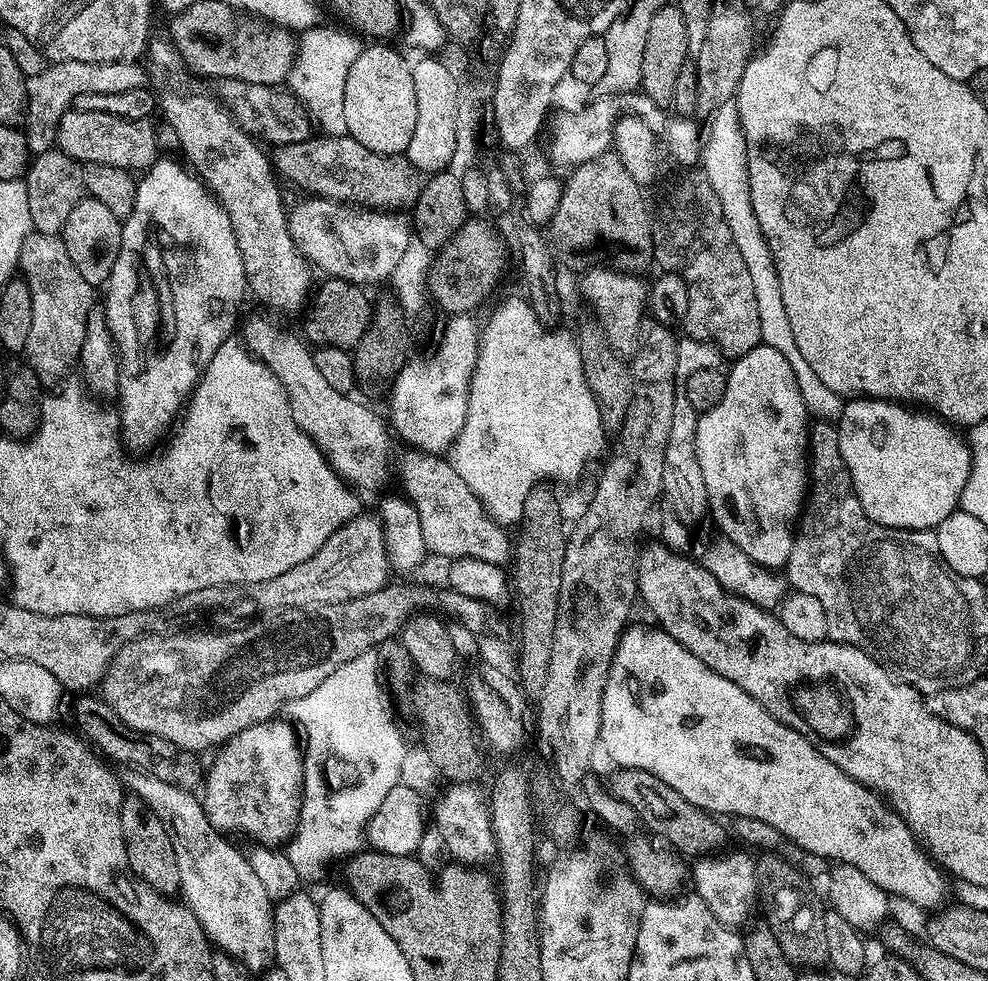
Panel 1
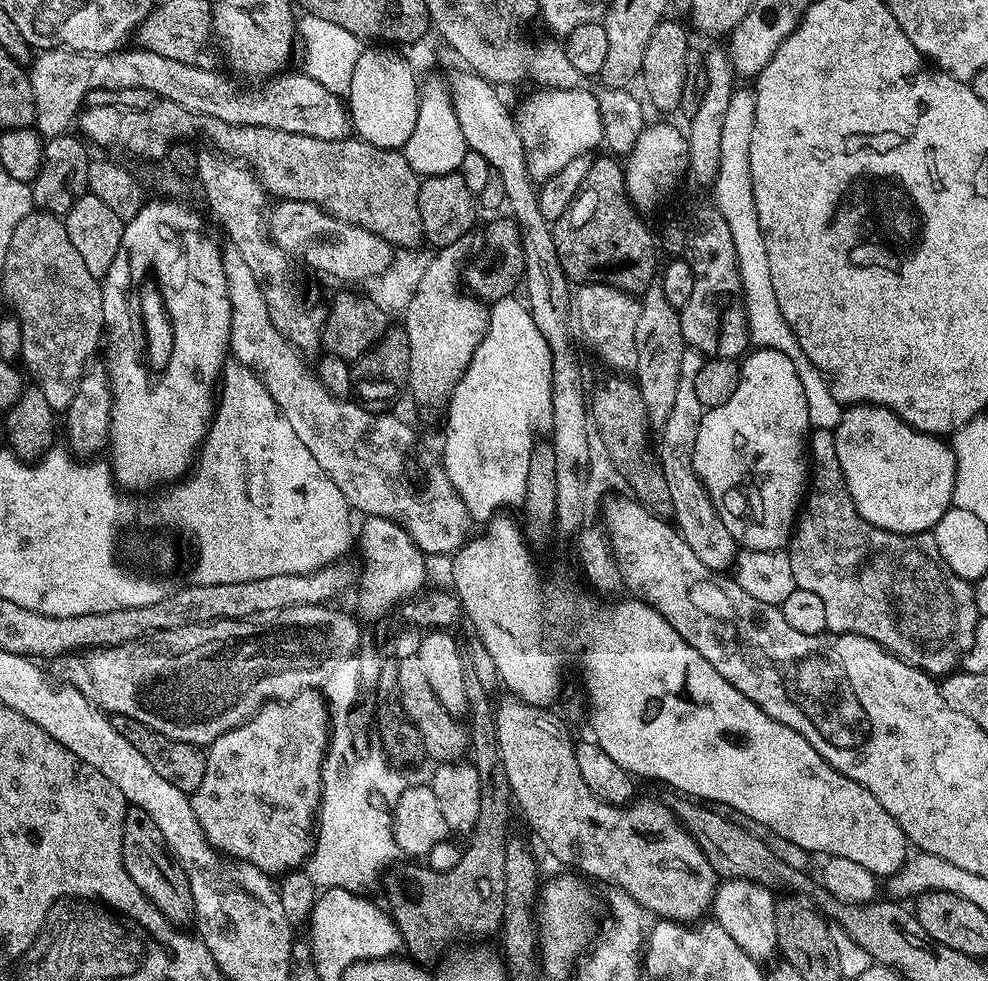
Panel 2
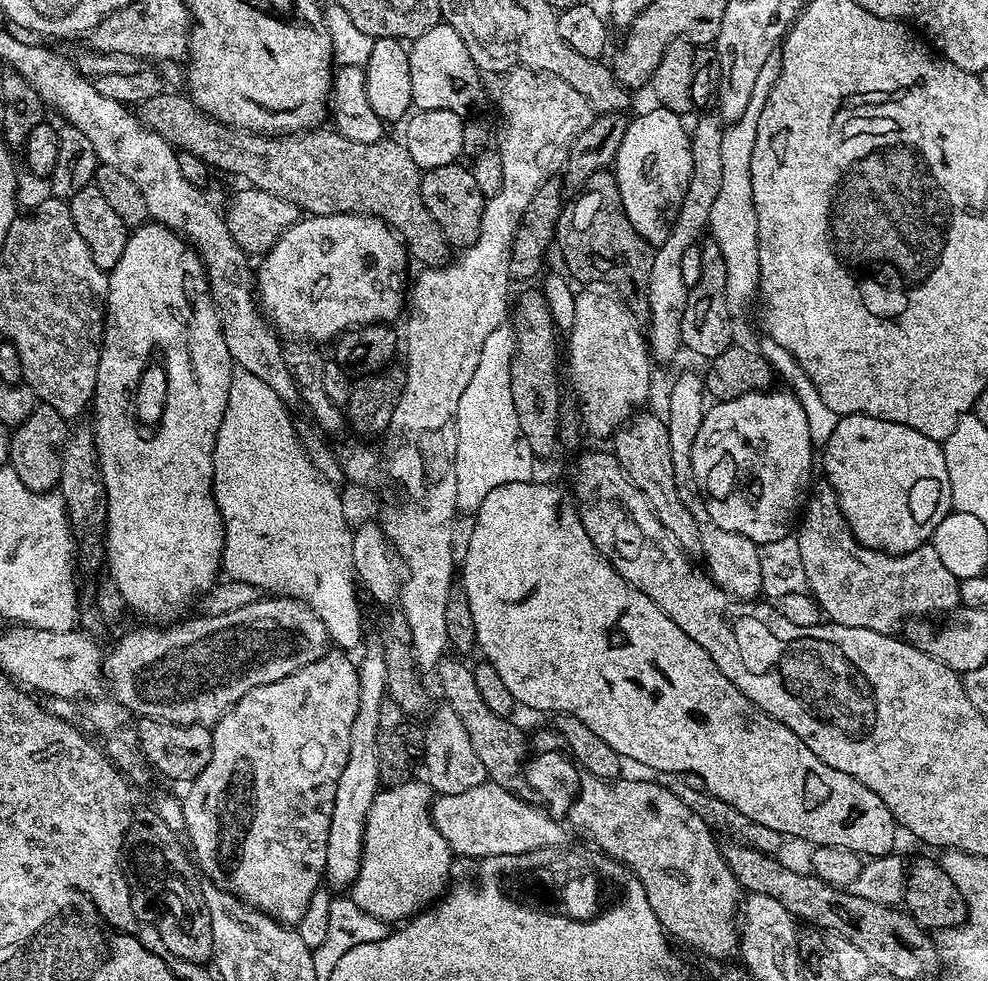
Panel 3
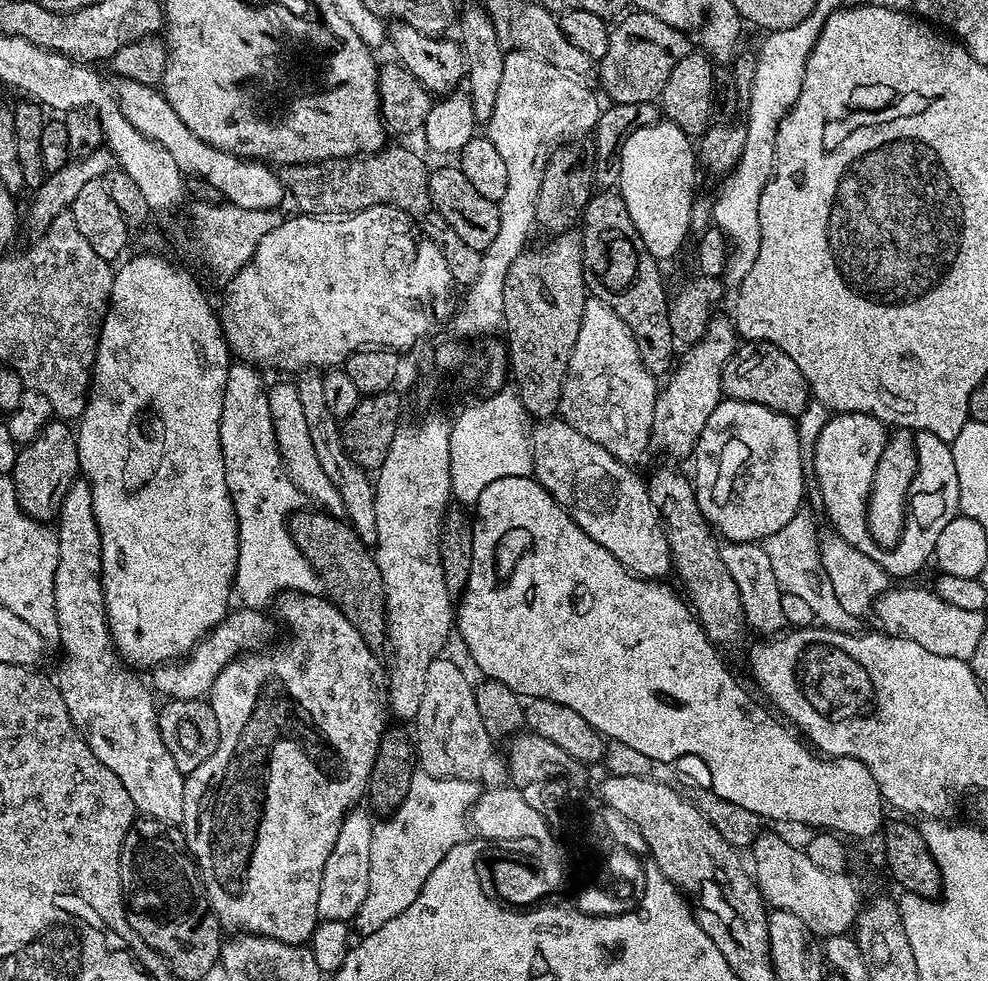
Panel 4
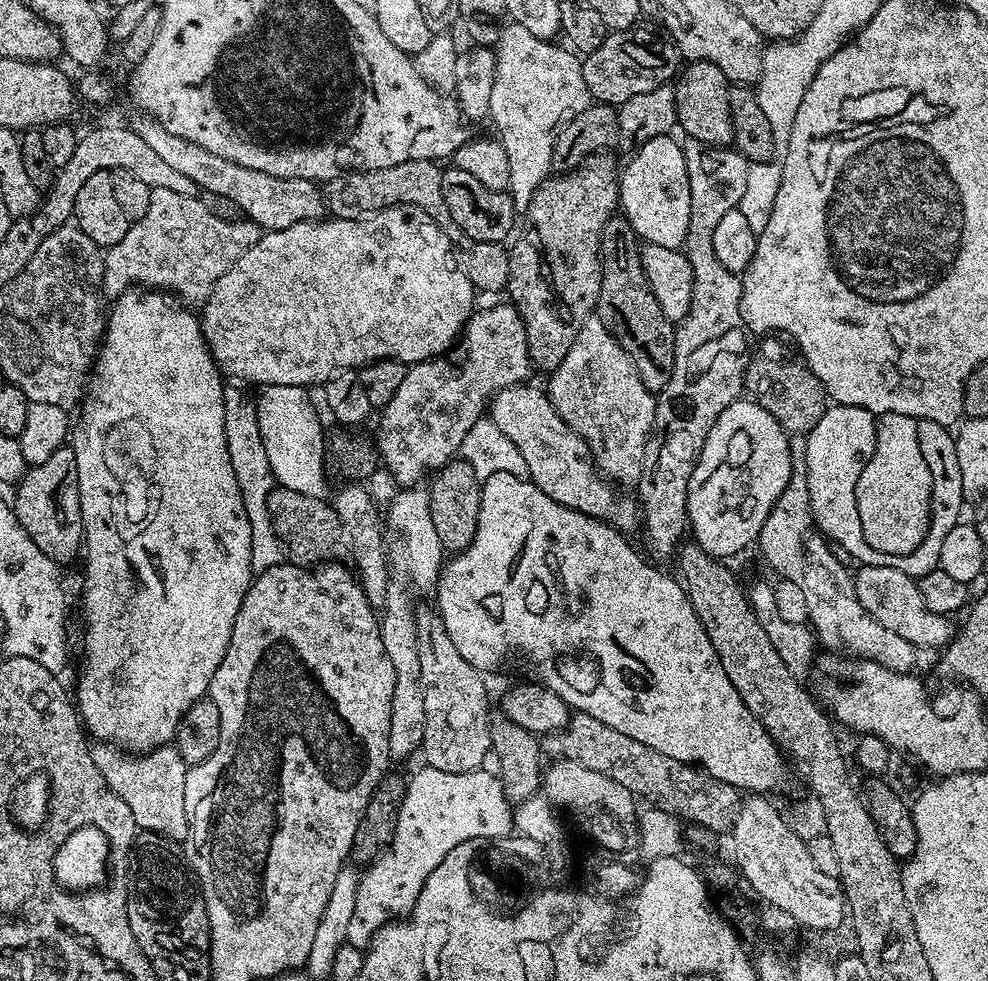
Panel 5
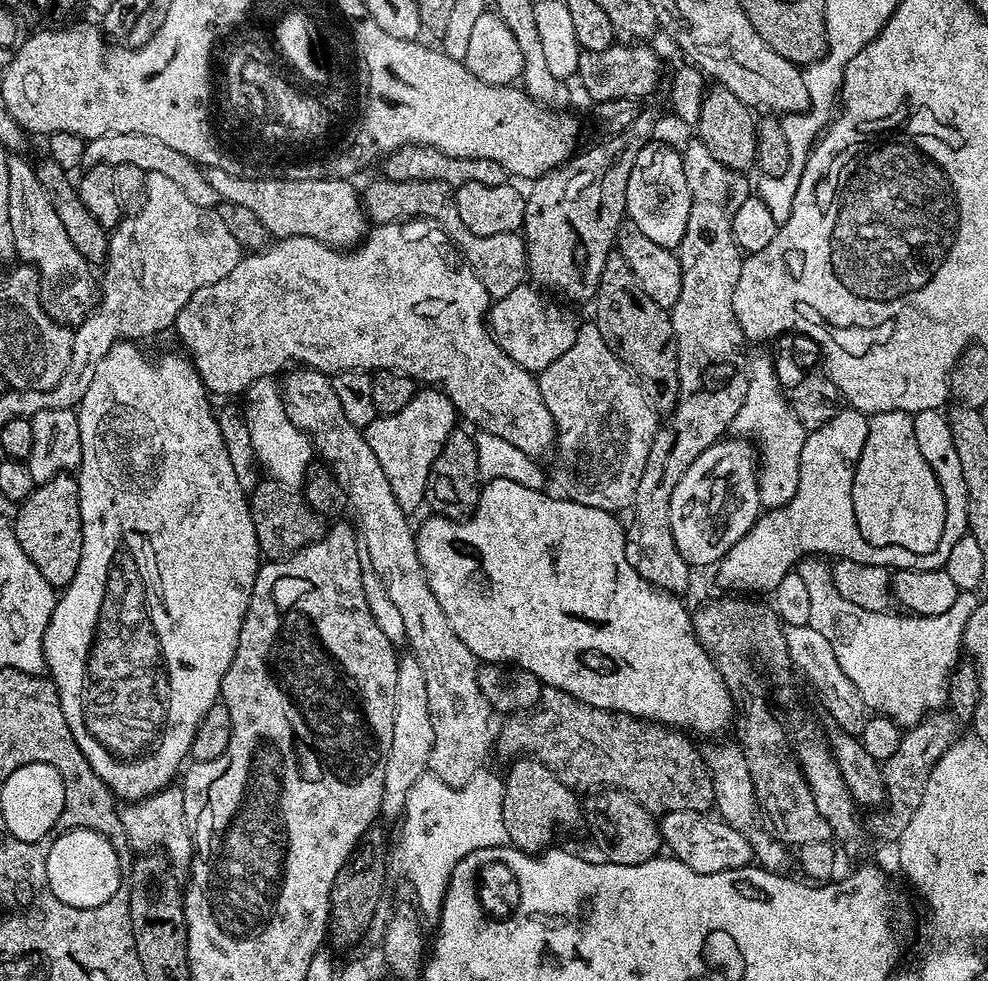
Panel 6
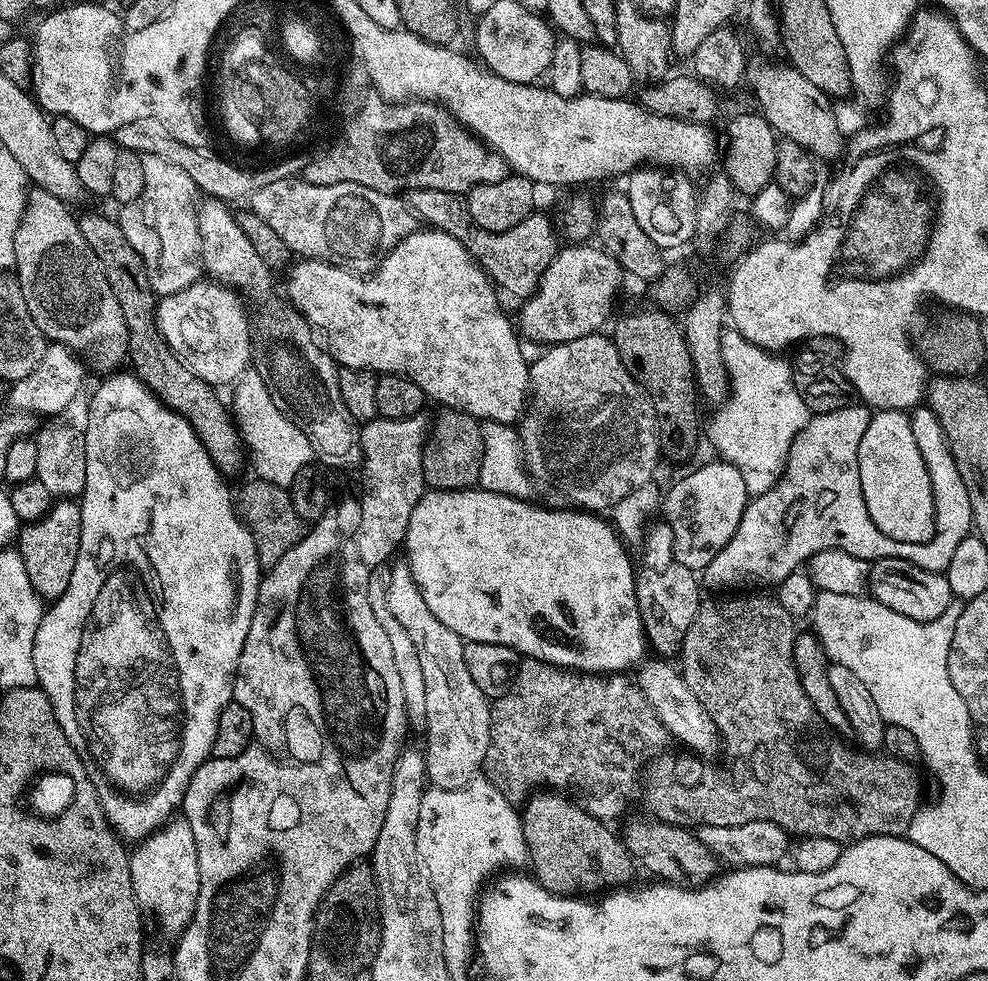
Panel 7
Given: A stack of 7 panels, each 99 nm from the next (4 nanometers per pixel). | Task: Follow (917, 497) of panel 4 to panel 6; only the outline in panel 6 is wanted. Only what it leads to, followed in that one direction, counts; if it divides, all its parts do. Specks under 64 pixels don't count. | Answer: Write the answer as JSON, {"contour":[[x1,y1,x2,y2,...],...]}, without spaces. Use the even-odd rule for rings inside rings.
{"contour":[[851,406,841,407,830,422,811,429,804,437,802,446,802,462,798,470,798,490,790,502,781,508,767,509,754,522,754,526,715,565,716,584,725,588,728,594,770,594,786,578,786,574,793,571,805,558,839,558,850,562,862,562,882,566,889,570,903,570,917,568,925,572,935,568,943,568,946,558,950,558,950,550,954,550,954,542,958,538,969,535,968,530,968,495,966,494,966,477,962,475,962,462,958,458,958,450,954,446,954,434,950,434,950,422,941,409,922,410,913,415,914,432,917,434,918,448,922,452,931,470,937,476,938,486,941,487,945,499,946,518,941,541,936,552,919,556,916,553,899,551,895,548,876,548,862,538,858,530,858,521,854,516,854,503,851,497,851,486,854,482,856,467,862,457,862,448,866,443,867,424,869,417]]}

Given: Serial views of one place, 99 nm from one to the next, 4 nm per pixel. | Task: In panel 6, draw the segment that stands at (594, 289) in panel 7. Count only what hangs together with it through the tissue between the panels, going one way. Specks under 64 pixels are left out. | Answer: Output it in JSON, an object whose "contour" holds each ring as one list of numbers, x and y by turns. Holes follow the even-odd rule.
{"contour":[[525,282,510,290,510,294,499,297,489,307,487,322,500,349,510,358,514,358,518,366,539,374,546,370,546,366,550,366,550,362,554,362,554,358,566,354,566,350,574,346,578,319,576,320,574,313,567,312,556,304,544,304,543,298,535,290,537,291,531,283]]}

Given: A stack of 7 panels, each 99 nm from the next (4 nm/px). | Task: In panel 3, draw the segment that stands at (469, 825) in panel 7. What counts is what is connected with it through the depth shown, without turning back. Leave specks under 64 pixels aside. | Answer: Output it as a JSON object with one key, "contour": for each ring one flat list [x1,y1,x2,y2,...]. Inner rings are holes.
{"contour":[[409,782,381,787,370,806,370,814,364,827,364,853,358,878,350,889,350,897,366,914,373,915,389,926,407,921,425,906,431,905,445,891,445,881,452,871,454,853,432,820,430,809,433,799,434,793,427,783]]}

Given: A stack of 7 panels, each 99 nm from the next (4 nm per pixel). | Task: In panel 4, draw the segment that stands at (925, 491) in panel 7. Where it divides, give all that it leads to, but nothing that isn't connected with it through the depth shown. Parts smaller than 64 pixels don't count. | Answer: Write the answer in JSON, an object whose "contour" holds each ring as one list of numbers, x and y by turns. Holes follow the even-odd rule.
{"contour":[[895,429,879,456,871,480,871,494,868,496,868,532,882,548,893,548,902,538,907,523,907,497,916,480,916,472,915,435,909,429]]}

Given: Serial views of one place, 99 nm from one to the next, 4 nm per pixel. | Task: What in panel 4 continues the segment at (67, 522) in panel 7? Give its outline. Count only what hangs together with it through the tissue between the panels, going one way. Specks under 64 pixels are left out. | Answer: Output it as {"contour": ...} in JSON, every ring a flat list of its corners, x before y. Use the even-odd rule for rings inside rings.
{"contour":[[53,418,29,444,17,451,10,473,21,510,41,522,52,522,59,517,66,492,81,475,76,432,68,428,71,427,65,421]]}

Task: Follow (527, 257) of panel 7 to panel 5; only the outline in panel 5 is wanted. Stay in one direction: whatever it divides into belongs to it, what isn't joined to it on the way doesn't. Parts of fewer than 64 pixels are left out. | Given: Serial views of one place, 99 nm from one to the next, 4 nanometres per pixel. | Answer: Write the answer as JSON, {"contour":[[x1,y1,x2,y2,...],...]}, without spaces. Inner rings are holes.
{"contour":[[411,160,398,166,386,166,386,170,369,172,347,172,323,185,322,195,327,211,338,220,359,220,365,214,392,208,395,204,418,206,434,218,437,226,444,231,446,238,458,249,460,268,470,278,473,289,480,292,501,292,508,287,509,249,503,243,478,242,472,240,450,218,446,201,442,199,442,168,434,160]]}

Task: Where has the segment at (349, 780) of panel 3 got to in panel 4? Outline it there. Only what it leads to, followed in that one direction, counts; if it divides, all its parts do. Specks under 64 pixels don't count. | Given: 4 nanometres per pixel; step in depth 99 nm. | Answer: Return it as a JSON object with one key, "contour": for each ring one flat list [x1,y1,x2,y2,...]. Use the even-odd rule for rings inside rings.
{"contour":[[357,806,349,811,348,817,340,822,340,829,338,830,338,839,334,841,334,850,330,850,330,858,326,858,326,862,322,866,322,887,318,890,318,914,320,920,333,920,334,922,340,922,348,924,355,921,356,916,362,910,362,902,366,902,366,894,370,894,370,838,372,837,372,829,374,827,374,820,367,811,362,810,363,807]]}

